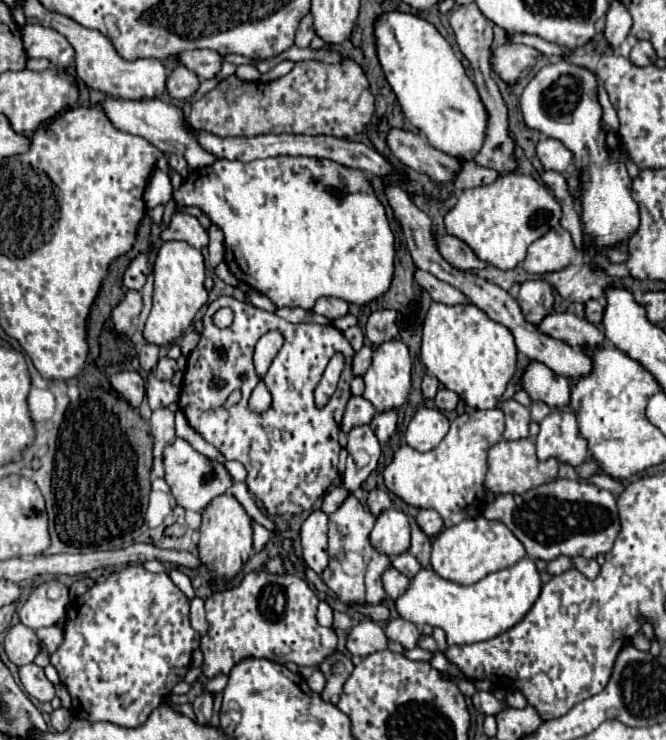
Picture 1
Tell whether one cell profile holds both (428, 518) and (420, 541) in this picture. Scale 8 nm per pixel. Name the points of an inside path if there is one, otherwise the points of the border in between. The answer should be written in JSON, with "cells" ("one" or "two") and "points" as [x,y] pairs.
{"cells":"two","points":[[416,518],[417,524],[419,524],[421,530],[423,530],[423,532],[425,532],[427,536],[433,538]]}

